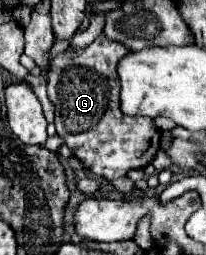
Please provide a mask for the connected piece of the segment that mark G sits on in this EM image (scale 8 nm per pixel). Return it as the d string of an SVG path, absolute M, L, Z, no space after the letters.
M99 35L91 45L83 51L67 49L59 53L49 67L47 73L47 89L49 101L55 105L55 127L59 137L63 137L65 145L77 155L77 159L97 177L103 181L113 181L123 177L129 169L143 169L153 161L157 151L161 149L161 131L155 127L153 119L149 117L129 117L119 109L119 75L117 65L119 61L131 53L127 47Z

